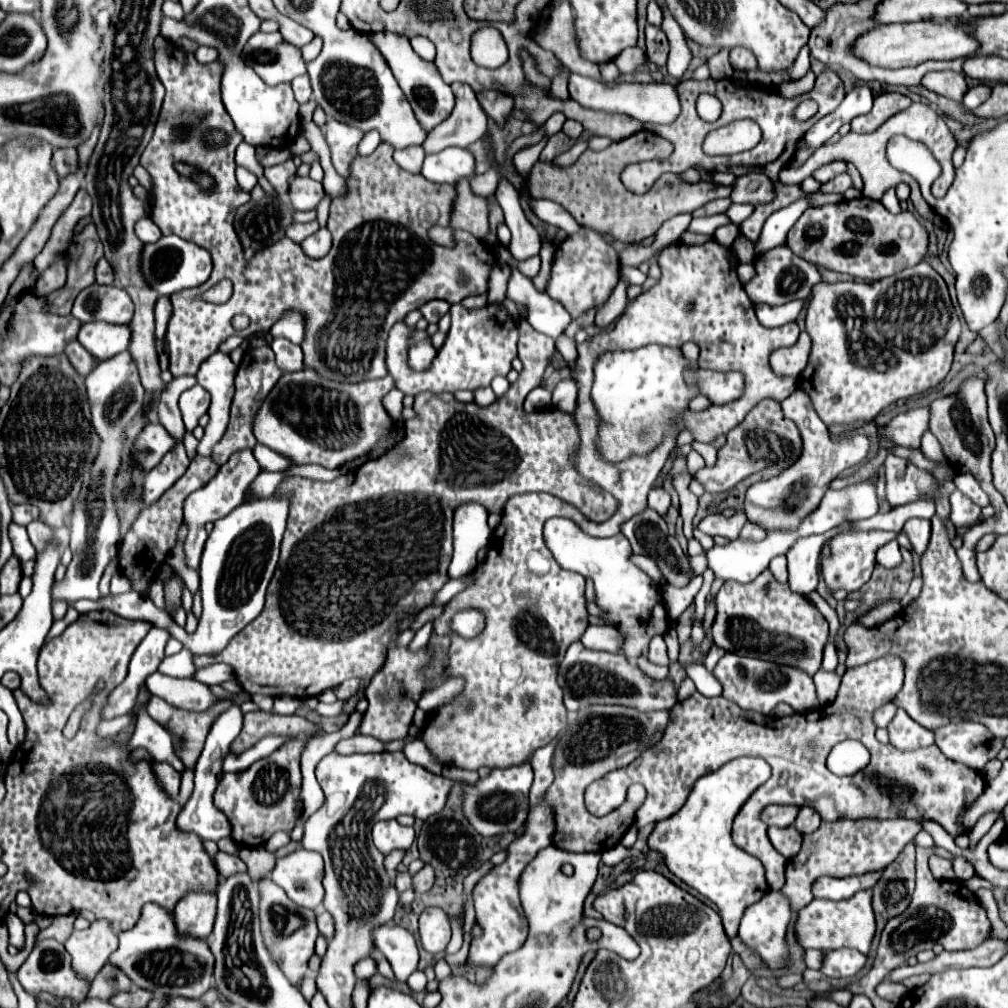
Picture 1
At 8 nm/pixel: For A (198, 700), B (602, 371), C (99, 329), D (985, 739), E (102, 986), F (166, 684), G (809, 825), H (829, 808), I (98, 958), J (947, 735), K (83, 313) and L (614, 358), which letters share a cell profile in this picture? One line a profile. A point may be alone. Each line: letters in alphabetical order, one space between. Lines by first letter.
A F
B L
C
D J
E
G
H
I
K

